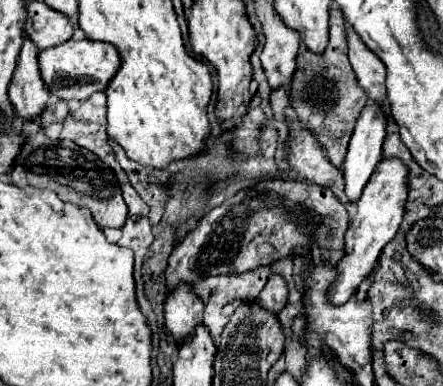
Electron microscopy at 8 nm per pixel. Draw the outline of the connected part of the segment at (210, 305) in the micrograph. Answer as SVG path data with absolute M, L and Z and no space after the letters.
M257 268L245 274L235 274L235 276L209 276L201 282L197 282L197 286L193 288L195 294L203 300L205 304L205 318L203 324L209 328L209 334L213 340L217 340L217 336L223 332L223 326L229 322L229 316L233 316L237 302L251 302L259 296L259 292L263 290L263 286L267 284L267 278L271 274L271 268Z

